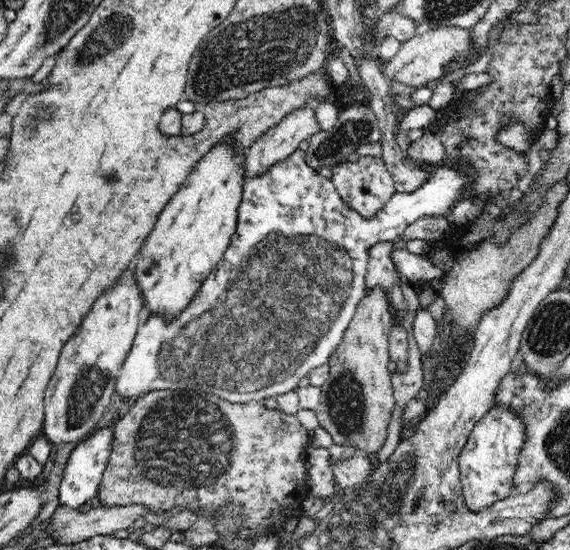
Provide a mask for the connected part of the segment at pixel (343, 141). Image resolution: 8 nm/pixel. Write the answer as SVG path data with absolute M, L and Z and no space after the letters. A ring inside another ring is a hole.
M353 104L351 107L339 112L336 124L328 131L318 131L308 138L308 148L305 151L306 164L314 170L321 168L333 168L347 160L348 154L360 148L362 144L370 144L381 140L378 121L373 117L373 113L368 106L359 107Z

